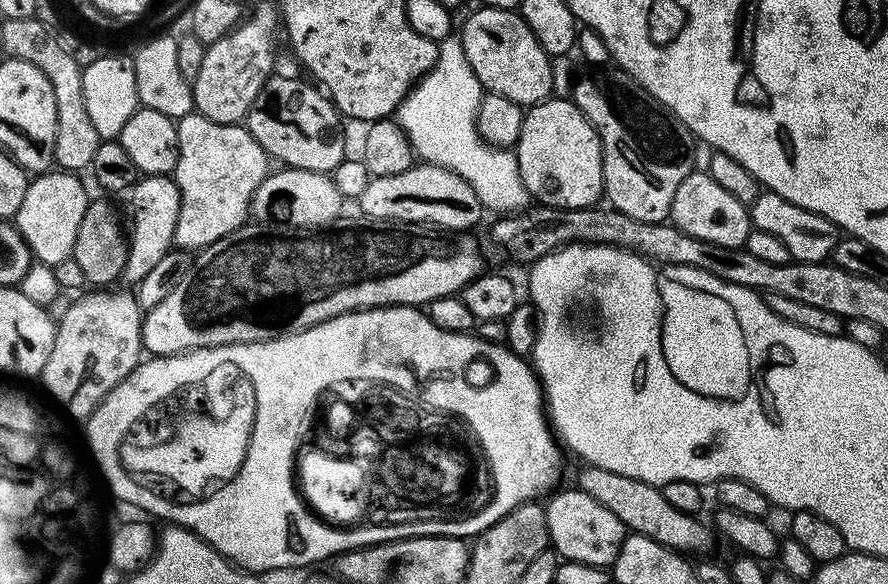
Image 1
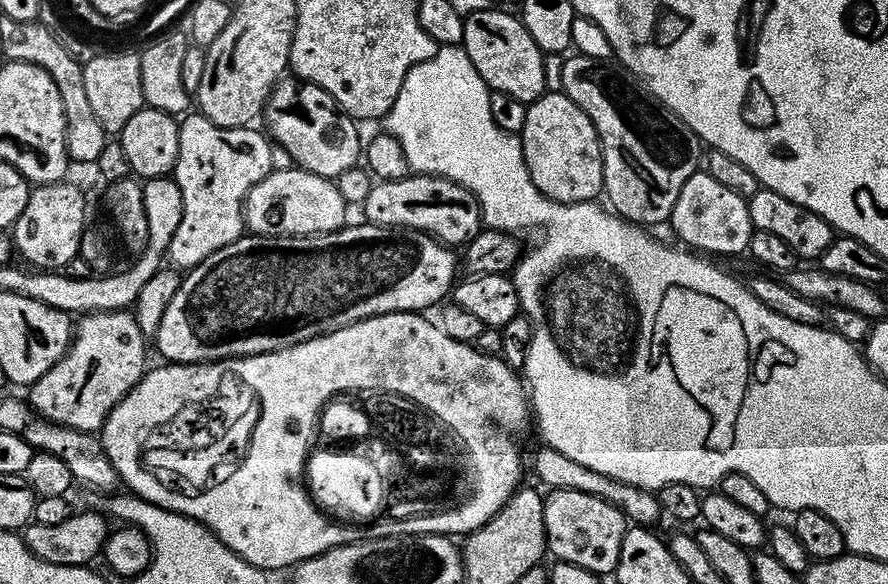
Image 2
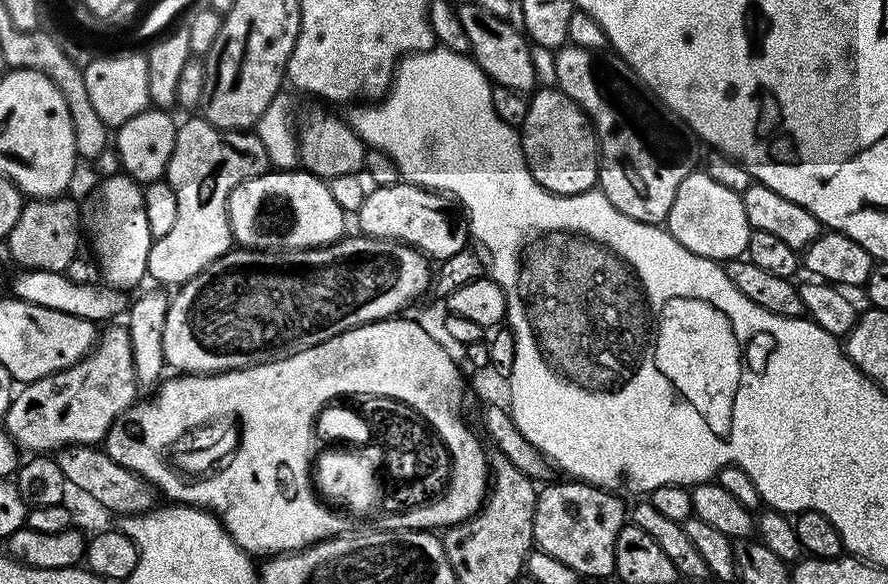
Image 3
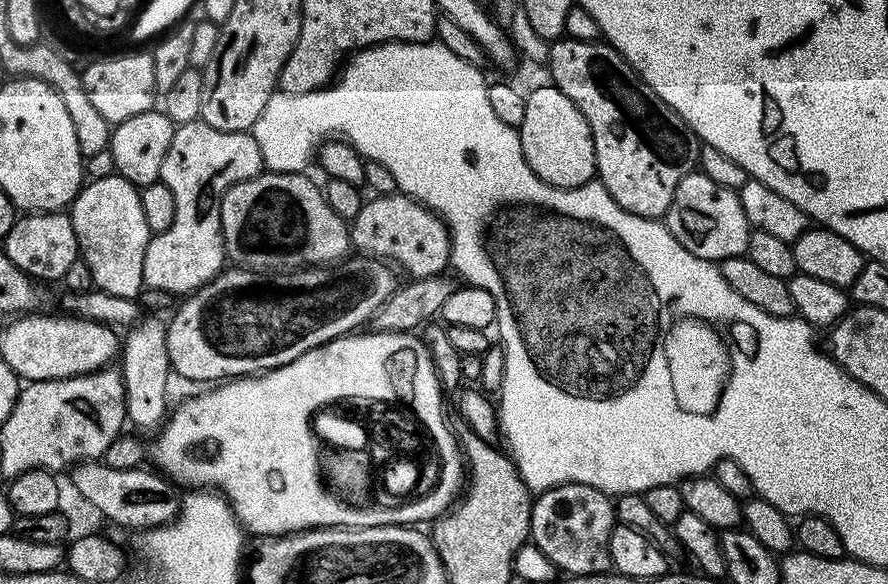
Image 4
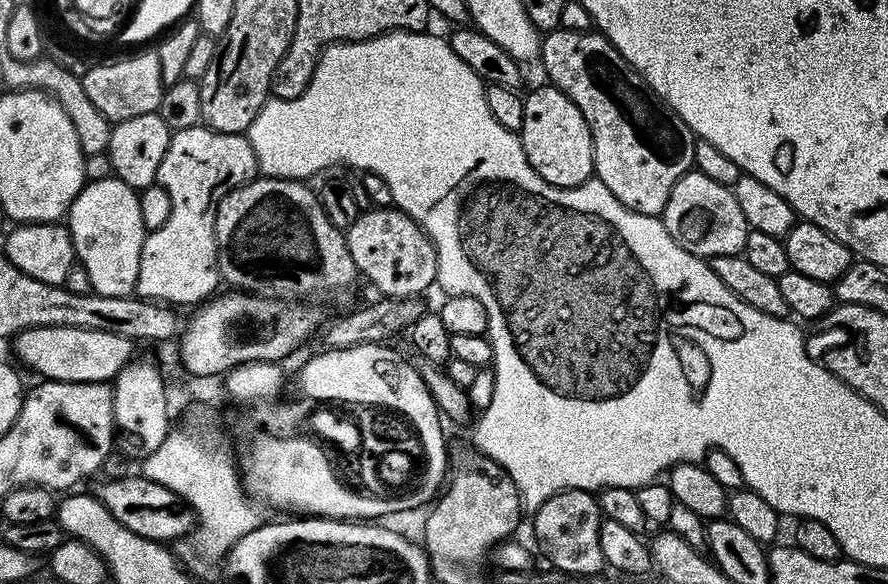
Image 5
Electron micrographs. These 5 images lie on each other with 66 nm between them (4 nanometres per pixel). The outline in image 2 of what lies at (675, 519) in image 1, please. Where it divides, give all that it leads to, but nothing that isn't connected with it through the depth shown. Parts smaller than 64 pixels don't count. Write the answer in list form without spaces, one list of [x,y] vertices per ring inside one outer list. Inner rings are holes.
[[[540,446],[540,449],[532,456],[532,472],[545,484],[545,489],[560,488],[594,495],[596,498],[608,502],[611,506],[617,507],[626,520],[633,525],[652,526],[656,519],[661,519],[660,502],[655,491],[630,486],[626,482],[618,482],[614,478],[606,478],[606,474],[598,474],[598,470],[590,470],[588,466],[574,462],[574,458],[566,458],[566,454],[553,448]]]

